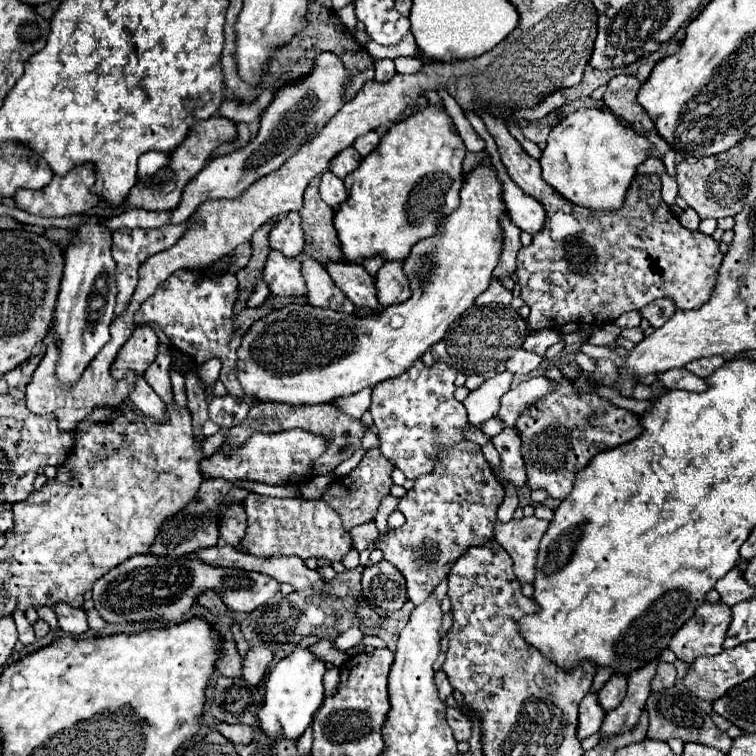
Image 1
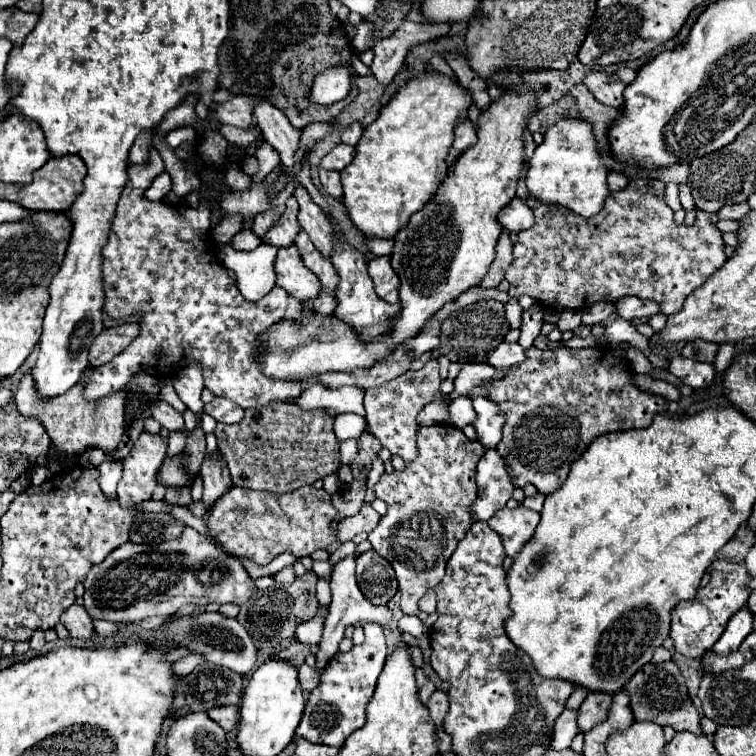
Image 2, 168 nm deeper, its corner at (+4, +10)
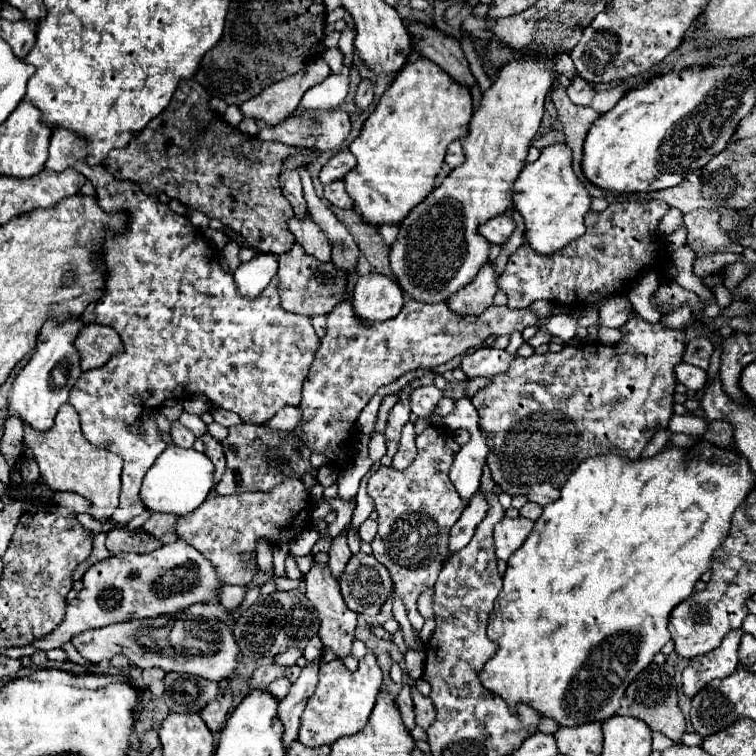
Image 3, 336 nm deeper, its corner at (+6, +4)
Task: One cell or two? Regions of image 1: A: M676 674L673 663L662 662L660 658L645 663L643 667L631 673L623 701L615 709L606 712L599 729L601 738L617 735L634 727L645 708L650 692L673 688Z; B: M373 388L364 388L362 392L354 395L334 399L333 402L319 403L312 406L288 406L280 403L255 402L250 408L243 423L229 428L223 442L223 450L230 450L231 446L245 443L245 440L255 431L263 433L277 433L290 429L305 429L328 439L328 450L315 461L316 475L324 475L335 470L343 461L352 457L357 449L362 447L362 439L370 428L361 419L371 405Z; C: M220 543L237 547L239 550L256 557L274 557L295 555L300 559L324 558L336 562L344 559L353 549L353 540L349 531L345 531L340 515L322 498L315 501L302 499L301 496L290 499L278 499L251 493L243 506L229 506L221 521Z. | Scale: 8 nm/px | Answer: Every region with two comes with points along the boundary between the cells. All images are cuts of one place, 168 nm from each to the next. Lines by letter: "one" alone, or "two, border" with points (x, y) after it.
A: two, border (661, 661), (651, 678), (651, 691)
B: two, border (332, 402), (348, 414), (360, 418)
C: two, border (243, 506), (242, 508), (246, 515), (246, 533), (239, 548)

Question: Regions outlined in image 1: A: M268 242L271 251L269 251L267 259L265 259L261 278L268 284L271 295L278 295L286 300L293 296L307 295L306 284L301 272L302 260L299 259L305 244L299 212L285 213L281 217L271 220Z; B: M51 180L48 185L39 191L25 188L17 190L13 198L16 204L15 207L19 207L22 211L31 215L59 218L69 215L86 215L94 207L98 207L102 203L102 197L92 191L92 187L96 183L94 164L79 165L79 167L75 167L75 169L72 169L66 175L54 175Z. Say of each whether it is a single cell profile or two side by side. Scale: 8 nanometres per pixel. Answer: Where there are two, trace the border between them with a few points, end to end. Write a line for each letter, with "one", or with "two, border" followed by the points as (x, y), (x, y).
A: two, border (271, 249), (274, 248), (286, 256), (298, 258)
B: one

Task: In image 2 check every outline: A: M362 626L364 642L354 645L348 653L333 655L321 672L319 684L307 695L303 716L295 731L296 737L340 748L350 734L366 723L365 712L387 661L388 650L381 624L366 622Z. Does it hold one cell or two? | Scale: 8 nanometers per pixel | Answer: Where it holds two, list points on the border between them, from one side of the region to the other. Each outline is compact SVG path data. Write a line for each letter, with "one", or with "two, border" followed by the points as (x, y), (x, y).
A: one

